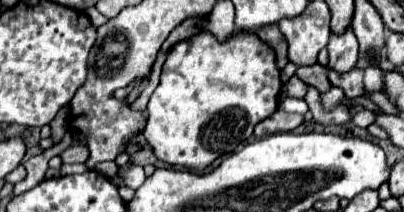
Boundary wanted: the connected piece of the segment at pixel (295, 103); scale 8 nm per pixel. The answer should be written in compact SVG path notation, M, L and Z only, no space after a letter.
M285 98L281 108L285 112L295 112L295 114L305 114L309 110L309 106L307 106L307 102L303 98Z

